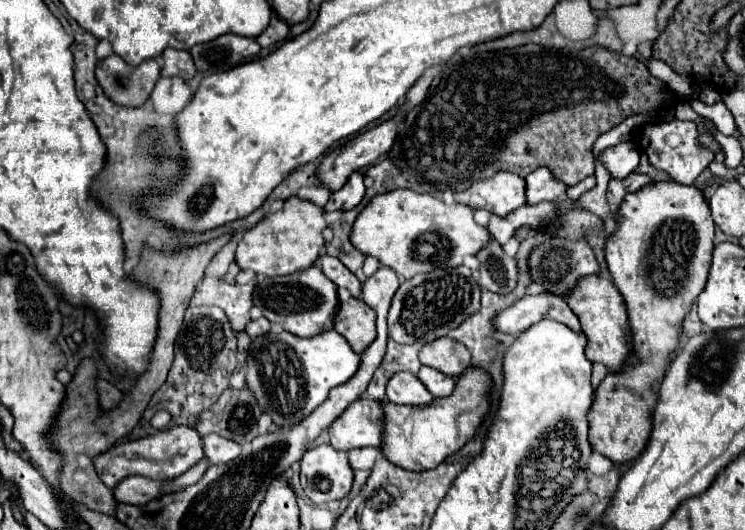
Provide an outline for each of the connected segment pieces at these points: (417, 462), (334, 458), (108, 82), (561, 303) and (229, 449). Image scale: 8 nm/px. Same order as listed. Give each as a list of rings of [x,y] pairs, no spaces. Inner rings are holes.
[[[470,366],[460,374],[458,384],[450,396],[440,400],[434,398],[428,406],[412,408],[388,402],[384,406],[384,456],[406,470],[436,468],[442,460],[452,456],[452,452],[458,452],[470,440],[470,436],[474,436],[480,430],[482,420],[490,412],[490,390],[492,378],[488,376],[488,372],[484,372],[478,366]]]
[[[330,444],[306,450],[300,466],[302,490],[314,504],[342,500],[352,488],[354,472],[348,464],[348,456],[346,452],[334,450]]]
[[[112,54],[96,66],[96,80],[104,94],[112,102],[126,108],[144,104],[150,98],[158,78],[160,66],[156,60],[144,60],[140,66],[130,66],[120,56]]]
[[[542,292],[536,296],[524,296],[504,312],[496,316],[496,326],[508,334],[520,334],[528,330],[532,324],[550,318],[570,326],[572,330],[580,330],[578,316],[568,308],[564,296],[556,296],[552,292]]]
[[[208,434],[204,436],[204,454],[212,464],[224,464],[234,460],[242,452],[242,444],[236,444],[234,440],[228,440],[224,436]]]

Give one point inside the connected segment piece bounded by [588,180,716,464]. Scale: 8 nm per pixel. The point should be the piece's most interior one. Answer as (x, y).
(659, 255)

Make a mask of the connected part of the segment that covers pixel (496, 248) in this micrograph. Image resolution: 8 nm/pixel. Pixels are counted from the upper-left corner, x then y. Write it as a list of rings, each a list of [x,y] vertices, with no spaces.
[[[492,240],[476,254],[478,258],[478,264],[480,264],[480,286],[484,290],[490,290],[490,292],[496,292],[496,294],[510,294],[516,284],[518,284],[518,264],[512,256],[508,256],[502,248],[500,242]]]

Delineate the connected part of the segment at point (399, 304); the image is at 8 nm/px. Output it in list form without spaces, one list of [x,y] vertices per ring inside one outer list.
[[[432,270],[412,280],[404,280],[396,290],[388,314],[388,332],[398,344],[428,344],[480,310],[480,286],[472,272]]]

